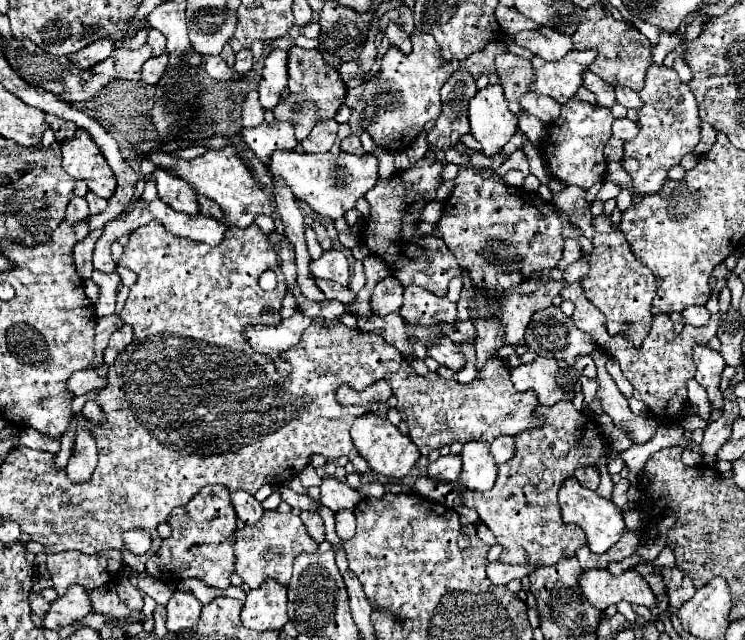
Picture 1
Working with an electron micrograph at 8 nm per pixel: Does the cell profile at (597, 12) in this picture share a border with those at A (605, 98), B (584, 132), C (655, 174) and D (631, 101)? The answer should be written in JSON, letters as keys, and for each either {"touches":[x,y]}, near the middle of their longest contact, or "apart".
{"A":{"touches":[601,78]},"B":"apart","C":{"touches":[644,77]},"D":{"touches":[628,88]}}

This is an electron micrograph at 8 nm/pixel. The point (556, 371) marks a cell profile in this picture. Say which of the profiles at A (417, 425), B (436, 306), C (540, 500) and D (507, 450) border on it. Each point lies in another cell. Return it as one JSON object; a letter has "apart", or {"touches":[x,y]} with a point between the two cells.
{"A":{"touches":[525,390]},"B":"apart","C":{"touches":[556,403]},"D":"apart"}

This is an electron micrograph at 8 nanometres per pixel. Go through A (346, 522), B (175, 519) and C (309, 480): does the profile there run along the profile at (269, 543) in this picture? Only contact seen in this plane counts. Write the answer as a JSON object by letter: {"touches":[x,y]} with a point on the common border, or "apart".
{"A":"apart","B":{"touches":[234,551]},"C":"apart"}

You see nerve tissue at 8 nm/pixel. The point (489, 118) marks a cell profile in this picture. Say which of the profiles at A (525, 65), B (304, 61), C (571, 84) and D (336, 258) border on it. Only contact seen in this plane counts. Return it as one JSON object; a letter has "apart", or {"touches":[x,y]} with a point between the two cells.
{"A":{"touches":[503,93]},"B":"apart","C":"apart","D":"apart"}

